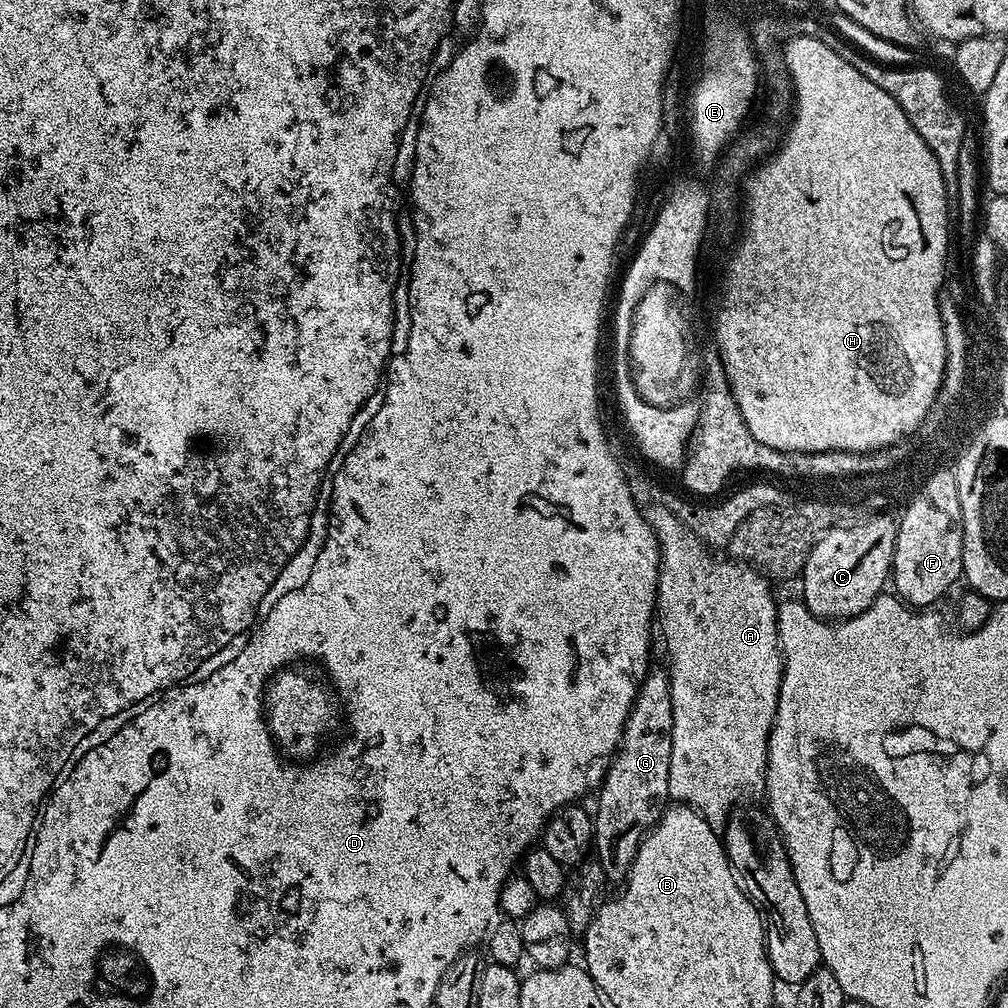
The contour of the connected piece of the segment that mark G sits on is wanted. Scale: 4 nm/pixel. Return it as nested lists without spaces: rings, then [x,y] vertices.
[[[653,667],[640,682],[640,689],[636,692],[632,709],[626,718],[620,746],[609,763],[608,773],[595,797],[594,856],[600,861],[605,881],[623,882],[628,879],[628,872],[632,869],[640,843],[656,825],[669,799],[673,730],[670,678],[663,667]]]

